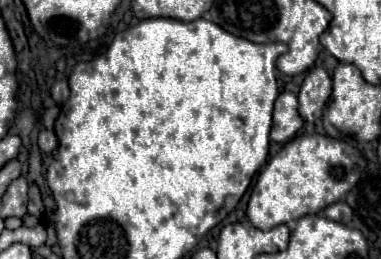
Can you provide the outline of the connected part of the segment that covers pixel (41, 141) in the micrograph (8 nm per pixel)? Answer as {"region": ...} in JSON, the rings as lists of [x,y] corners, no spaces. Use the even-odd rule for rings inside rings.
{"region":[[[41,130],[38,138],[38,146],[44,153],[52,152],[58,146],[56,134],[52,130]]]}

